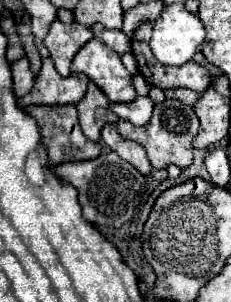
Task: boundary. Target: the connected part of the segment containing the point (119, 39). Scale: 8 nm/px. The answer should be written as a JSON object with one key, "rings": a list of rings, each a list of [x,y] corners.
{"rings":[[[92,25],[92,33],[100,41],[104,41],[110,49],[114,49],[118,55],[130,51],[128,35],[124,35],[120,29],[104,29],[104,25]]]}

